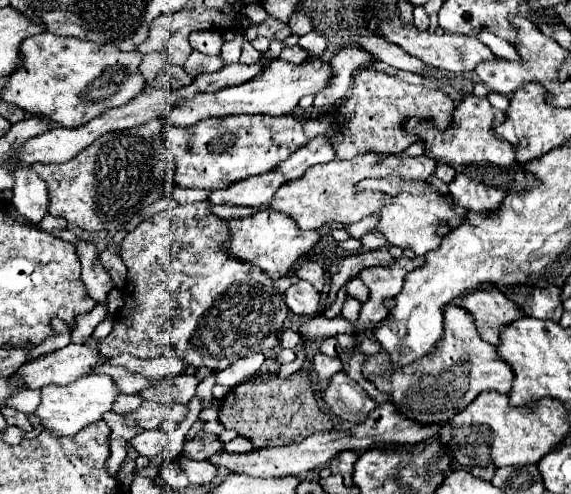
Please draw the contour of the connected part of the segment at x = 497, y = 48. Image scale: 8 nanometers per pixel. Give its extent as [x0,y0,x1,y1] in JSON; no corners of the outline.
[478,31,518,61]

